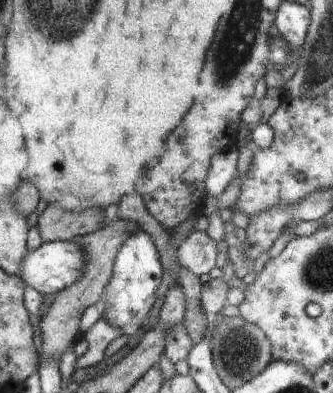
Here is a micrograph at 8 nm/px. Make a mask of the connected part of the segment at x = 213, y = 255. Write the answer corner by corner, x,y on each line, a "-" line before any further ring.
203,231
189,234
177,247
177,261
180,267
198,277
210,273
216,267
217,254
216,241

